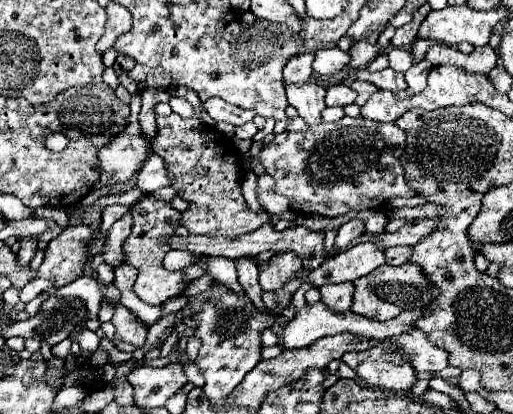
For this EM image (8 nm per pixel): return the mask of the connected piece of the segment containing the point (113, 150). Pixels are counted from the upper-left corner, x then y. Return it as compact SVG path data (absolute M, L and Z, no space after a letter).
M133 94L127 126L115 140L111 140L111 144L105 144L99 150L101 178L95 184L95 190L103 190L113 184L127 182L135 172L139 172L139 168L147 160L149 156L147 138L141 134L137 124L139 110L141 110L141 94Z

